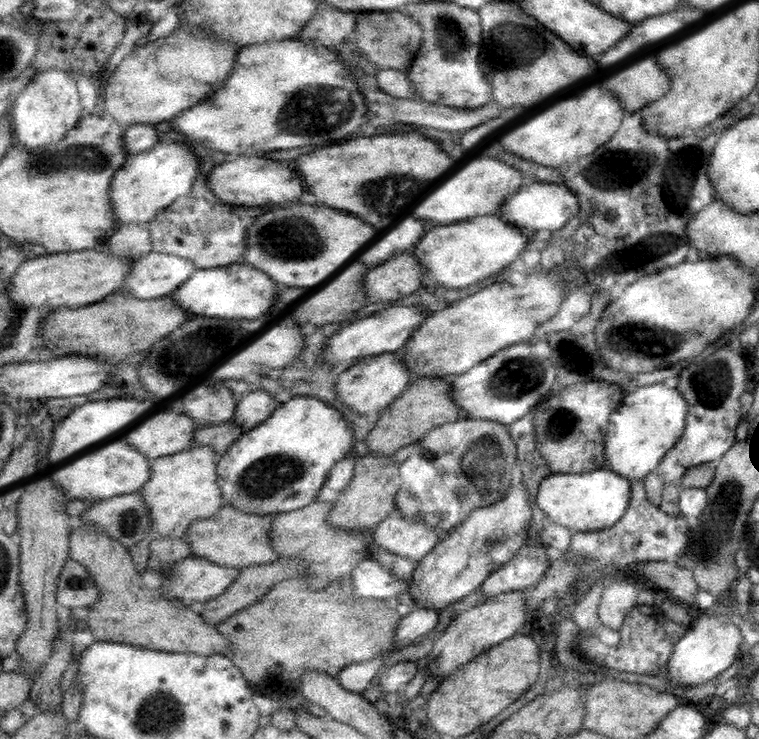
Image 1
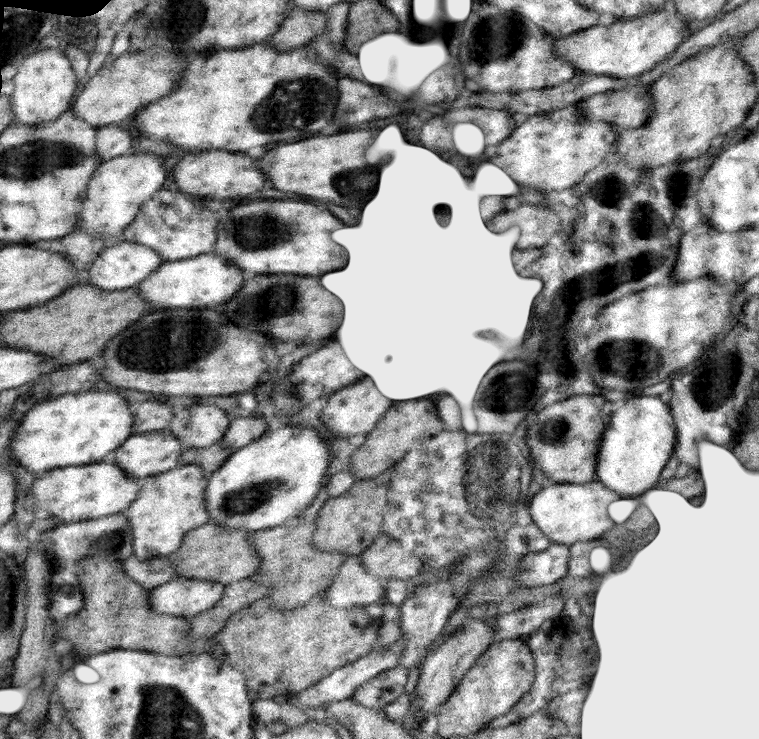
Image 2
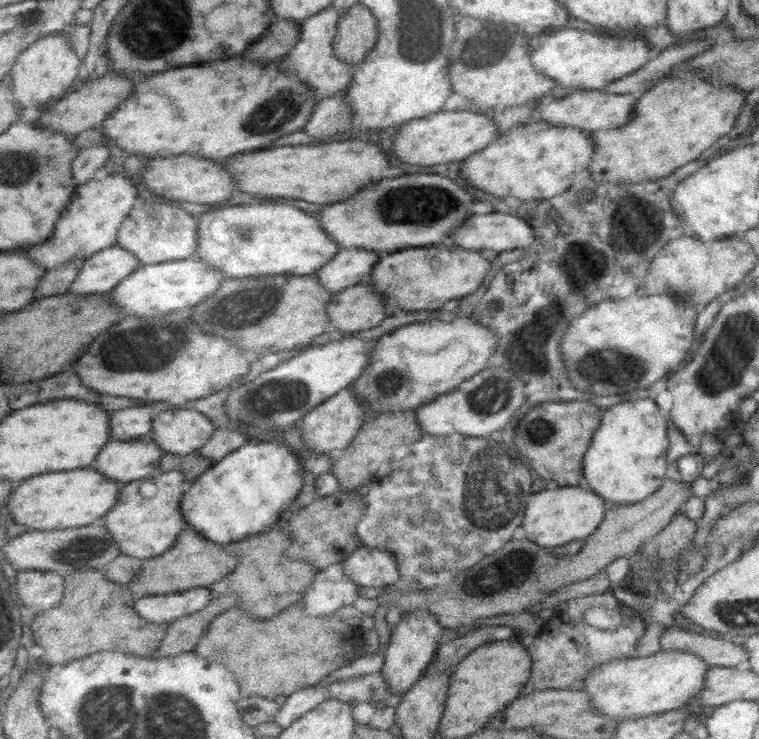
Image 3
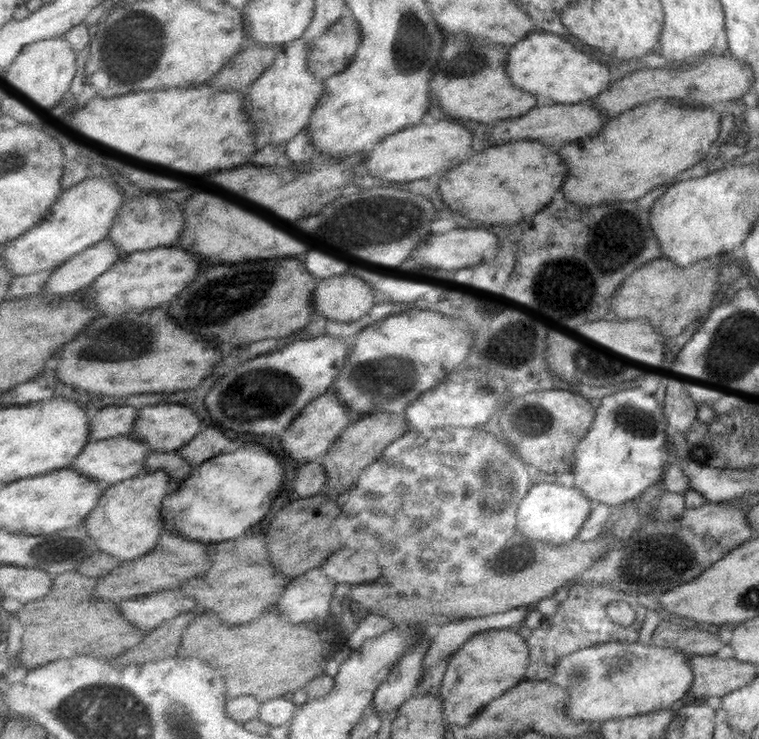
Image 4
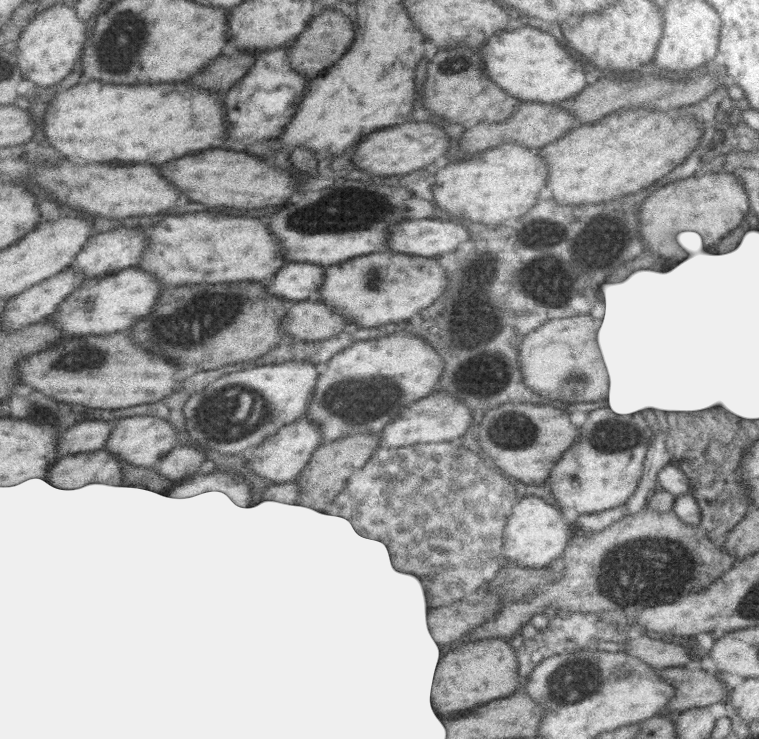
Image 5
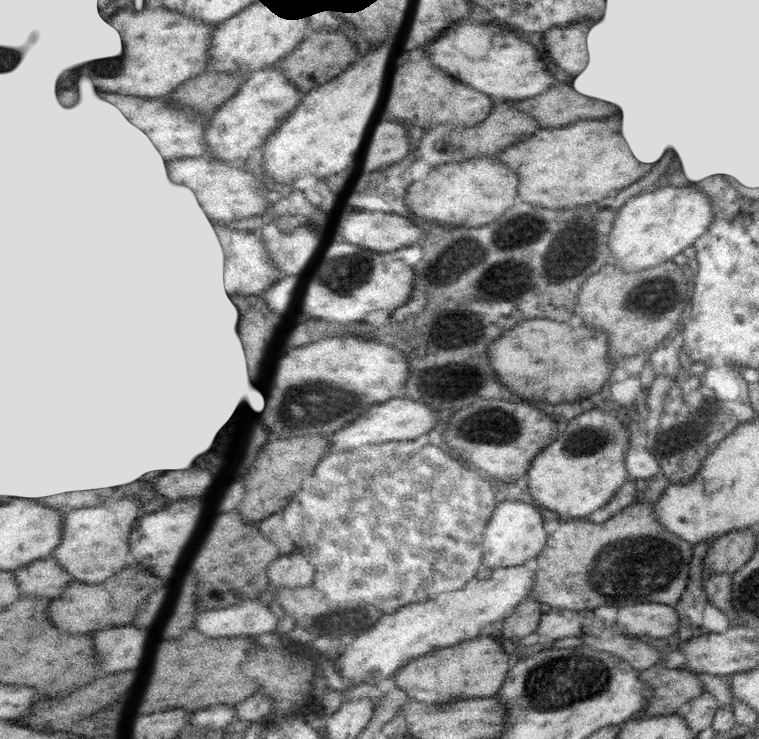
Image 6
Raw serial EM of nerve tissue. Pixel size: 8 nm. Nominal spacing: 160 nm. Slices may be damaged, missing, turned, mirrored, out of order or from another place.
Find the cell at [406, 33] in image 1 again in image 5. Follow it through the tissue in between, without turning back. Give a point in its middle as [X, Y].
[331, 35]

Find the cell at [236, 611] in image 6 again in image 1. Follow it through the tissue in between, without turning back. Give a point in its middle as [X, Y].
[370, 580]

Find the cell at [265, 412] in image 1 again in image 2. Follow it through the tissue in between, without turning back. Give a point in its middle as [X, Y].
[244, 431]

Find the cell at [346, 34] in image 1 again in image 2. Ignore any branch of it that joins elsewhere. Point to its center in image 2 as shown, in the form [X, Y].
[301, 28]

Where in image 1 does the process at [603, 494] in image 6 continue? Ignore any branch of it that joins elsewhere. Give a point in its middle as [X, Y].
[652, 418]

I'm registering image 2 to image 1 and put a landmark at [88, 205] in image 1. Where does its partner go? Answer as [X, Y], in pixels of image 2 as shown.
[80, 194]

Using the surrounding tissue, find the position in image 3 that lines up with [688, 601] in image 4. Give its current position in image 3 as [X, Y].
[683, 612]

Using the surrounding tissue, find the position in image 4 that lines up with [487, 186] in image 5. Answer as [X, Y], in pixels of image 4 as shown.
[483, 196]

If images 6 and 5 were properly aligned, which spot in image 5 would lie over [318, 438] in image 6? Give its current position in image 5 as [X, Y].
[344, 448]

